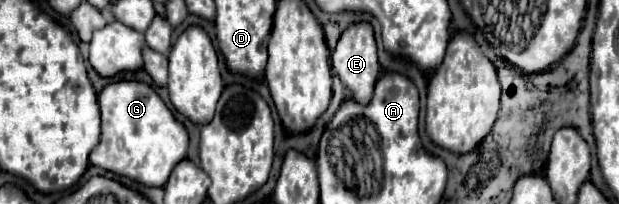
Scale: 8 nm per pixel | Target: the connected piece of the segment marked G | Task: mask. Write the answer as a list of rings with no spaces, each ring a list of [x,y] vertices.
[[[117,81],[99,93],[101,143],[89,155],[91,165],[129,177],[147,187],[163,187],[173,167],[185,159],[187,131],[161,97],[141,81]]]

